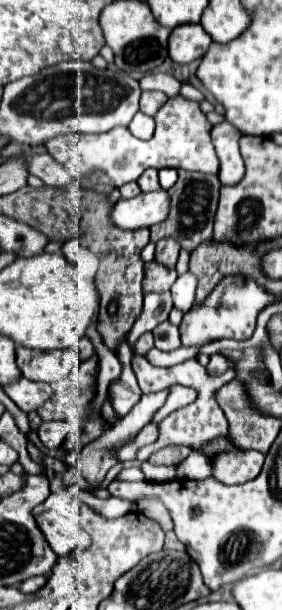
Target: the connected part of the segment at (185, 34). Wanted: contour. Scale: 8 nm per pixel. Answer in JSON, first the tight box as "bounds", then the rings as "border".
{"bounds":[169,24,213,64],"border":[[[185,24],[175,28],[169,36],[169,56],[177,64],[191,64],[193,60],[203,58],[203,54],[213,44],[211,36],[203,30],[201,24]]]}

